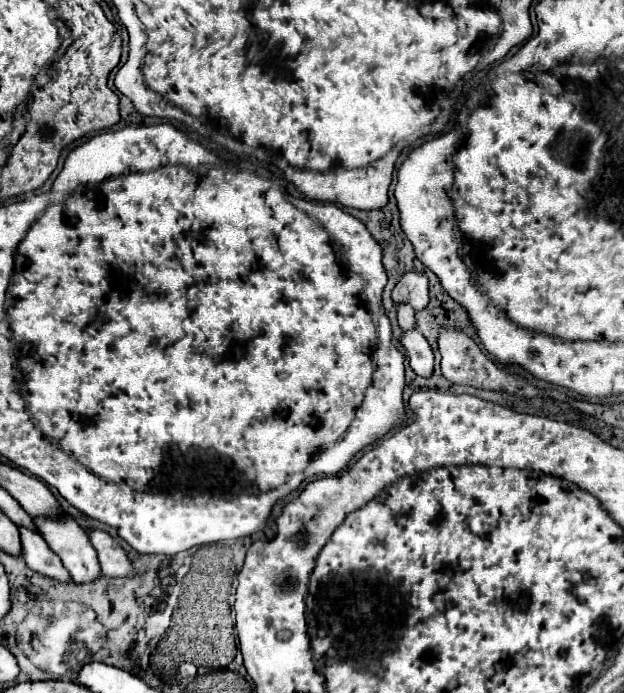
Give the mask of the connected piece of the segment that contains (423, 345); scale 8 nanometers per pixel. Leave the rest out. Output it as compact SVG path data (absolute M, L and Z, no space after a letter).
M416 328L412 332L404 332L402 346L408 352L410 368L418 376L424 376L424 378L432 376L432 370L434 370L434 352L432 352L428 340Z

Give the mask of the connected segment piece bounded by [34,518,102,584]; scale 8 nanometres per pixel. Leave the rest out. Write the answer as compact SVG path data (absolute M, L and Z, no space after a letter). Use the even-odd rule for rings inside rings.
M34 518L40 534L48 546L60 556L62 564L72 574L76 584L88 584L102 576L96 550L88 542L88 534L76 524L74 518L52 520L52 518Z

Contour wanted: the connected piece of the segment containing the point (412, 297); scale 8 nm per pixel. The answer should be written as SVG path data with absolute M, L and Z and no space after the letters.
M418 272L404 274L398 280L398 284L394 286L394 290L392 290L392 300L394 300L394 306L408 304L416 312L424 310L428 306L428 302L430 302L428 278L424 274L418 274Z

